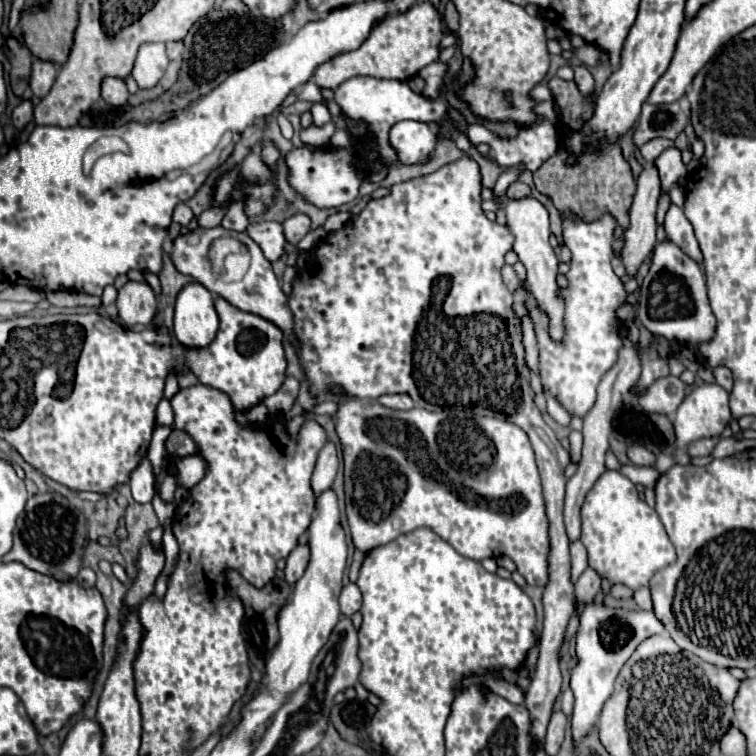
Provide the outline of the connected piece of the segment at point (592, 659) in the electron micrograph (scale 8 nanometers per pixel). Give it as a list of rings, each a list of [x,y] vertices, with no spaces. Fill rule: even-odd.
[[[590,604],[584,608],[582,618],[580,618],[578,636],[576,636],[578,664],[574,666],[572,678],[570,678],[570,688],[576,698],[574,712],[572,712],[574,740],[580,740],[596,724],[604,702],[612,694],[614,680],[616,680],[620,668],[624,666],[624,662],[632,656],[634,648],[642,640],[646,640],[654,634],[660,634],[660,632],[664,632],[664,626],[660,626],[654,612],[646,612],[646,610],[628,612],[628,610],[620,610],[620,608],[606,608],[604,604],[602,606]]]

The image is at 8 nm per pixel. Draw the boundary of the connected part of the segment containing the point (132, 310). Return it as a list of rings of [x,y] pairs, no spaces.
[[[128,280],[118,290],[116,308],[118,308],[120,320],[126,326],[136,326],[136,324],[144,324],[146,326],[156,316],[158,300],[156,300],[156,294],[150,288],[150,284]]]

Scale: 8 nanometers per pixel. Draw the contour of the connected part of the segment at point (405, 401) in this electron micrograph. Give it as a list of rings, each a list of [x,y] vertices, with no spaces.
[[[386,394],[386,396],[380,396],[378,402],[386,408],[392,408],[392,410],[410,410],[410,408],[414,408],[412,398],[404,396],[404,394]]]

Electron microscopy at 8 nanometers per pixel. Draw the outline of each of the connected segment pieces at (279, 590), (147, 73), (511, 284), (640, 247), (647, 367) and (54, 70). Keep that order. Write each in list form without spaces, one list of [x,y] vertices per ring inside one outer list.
[[[228,572],[228,582],[236,590],[236,594],[240,596],[244,610],[246,610],[246,616],[242,622],[242,636],[246,640],[246,646],[254,658],[266,658],[276,648],[276,644],[280,640],[280,636],[278,636],[278,612],[282,610],[282,606],[290,598],[290,586],[286,584],[286,580],[274,578],[270,584],[266,584],[260,590],[260,588],[254,588],[252,584],[248,584],[238,572]]]
[[[148,42],[142,44],[132,68],[132,76],[140,88],[152,88],[162,78],[162,72],[168,66],[168,56],[164,50],[164,42]]]
[[[506,264],[502,268],[502,280],[504,280],[504,284],[508,286],[510,292],[514,292],[518,288],[518,276],[516,276],[516,272],[514,272],[514,268],[510,264]]]
[[[654,164],[646,166],[636,180],[636,194],[630,206],[630,228],[626,230],[626,246],[622,250],[622,260],[626,272],[636,276],[640,264],[656,244],[656,202],[660,198],[662,186]]]
[[[658,336],[650,348],[650,352],[642,352],[640,354],[640,360],[642,360],[642,376],[636,384],[636,388],[632,388],[634,394],[642,392],[644,388],[648,388],[648,384],[652,384],[652,380],[660,378],[660,376],[668,376],[668,362],[658,358],[658,352],[656,352],[656,344],[658,344]]]
[[[34,58],[32,60],[32,78],[30,78],[32,94],[36,98],[44,98],[50,92],[56,74],[58,74],[58,66],[54,62]]]

